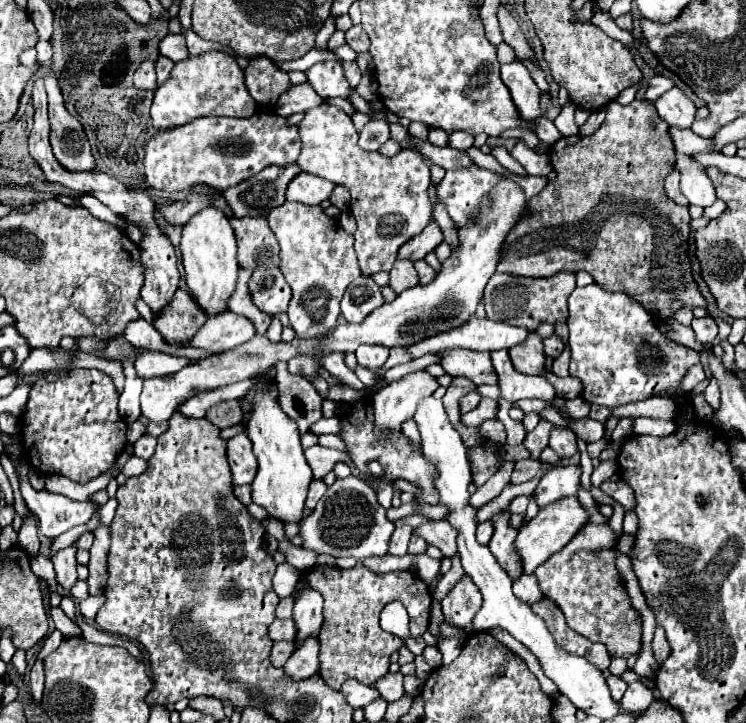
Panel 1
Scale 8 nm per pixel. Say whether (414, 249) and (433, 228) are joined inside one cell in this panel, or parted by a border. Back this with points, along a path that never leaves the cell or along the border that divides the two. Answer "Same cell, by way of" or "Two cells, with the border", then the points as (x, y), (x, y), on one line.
Same cell, by way of (425, 243)

